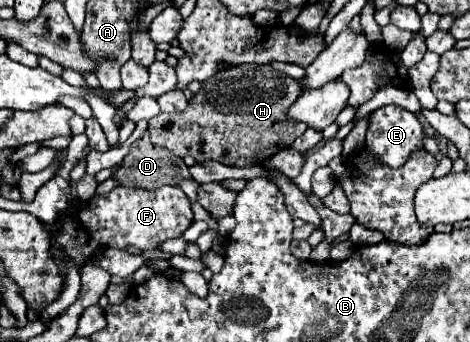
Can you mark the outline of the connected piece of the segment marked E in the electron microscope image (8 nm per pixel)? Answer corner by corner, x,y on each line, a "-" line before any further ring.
386,105
370,113
368,117
368,131
366,131
366,145
364,145
364,159
372,161
376,165
386,165
392,169
402,167
416,151
424,149
424,139
428,135
424,133
422,123
418,117
406,109
400,109
398,105

